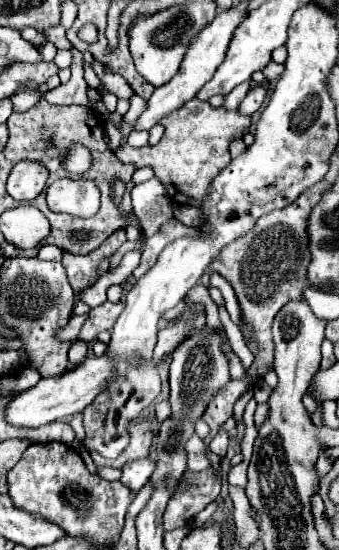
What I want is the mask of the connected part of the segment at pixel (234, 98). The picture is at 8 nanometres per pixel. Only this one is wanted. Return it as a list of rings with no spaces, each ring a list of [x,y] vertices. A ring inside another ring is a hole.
[[[242,83],[242,85],[238,85],[238,89],[234,89],[230,95],[224,97],[224,105],[222,105],[222,109],[226,109],[226,111],[236,111],[238,105],[242,103],[242,99],[246,97],[248,89],[250,89],[250,83]]]

